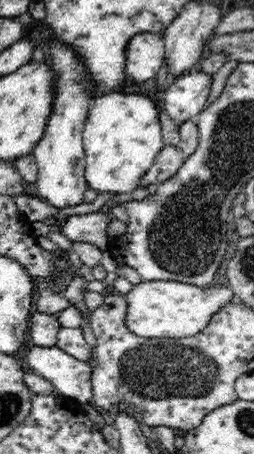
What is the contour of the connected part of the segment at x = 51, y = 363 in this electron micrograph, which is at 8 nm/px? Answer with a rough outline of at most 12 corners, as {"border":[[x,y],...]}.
{"border":[[33,343],[28,367],[57,391],[92,402],[92,366],[60,349]]}

